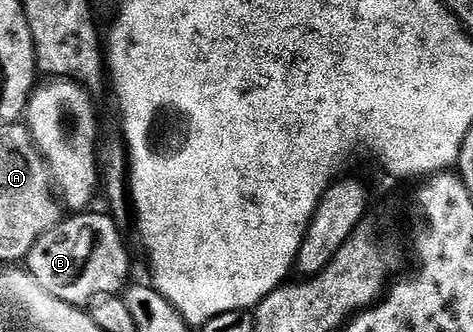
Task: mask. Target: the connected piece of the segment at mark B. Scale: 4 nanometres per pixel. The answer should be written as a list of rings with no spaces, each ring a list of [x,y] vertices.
[[[72,212],[61,217],[50,232],[42,232],[42,236],[34,240],[26,259],[28,273],[50,292],[50,296],[58,296],[58,300],[81,308],[98,296],[120,294],[129,281],[128,269],[132,266],[128,246],[116,227],[117,219],[108,212],[92,213]]]

